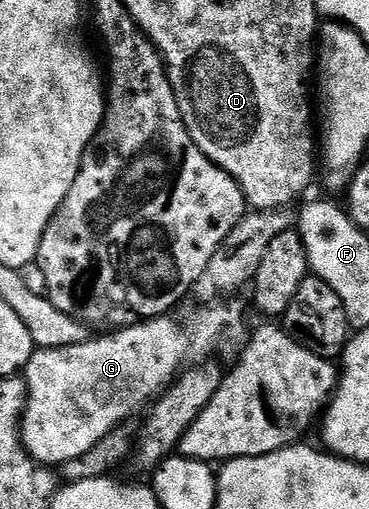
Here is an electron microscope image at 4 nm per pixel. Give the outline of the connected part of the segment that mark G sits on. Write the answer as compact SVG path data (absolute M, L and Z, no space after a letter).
M165 315L145 322L134 322L111 331L114 332L111 336L102 336L99 340L91 338L76 346L35 350L24 369L26 408L22 411L21 430L22 444L27 454L47 466L72 462L72 458L86 454L96 442L121 425L126 415L141 404L149 405L152 397L161 393L187 363L186 351L190 348L190 340L185 330L170 319L169 315Z

